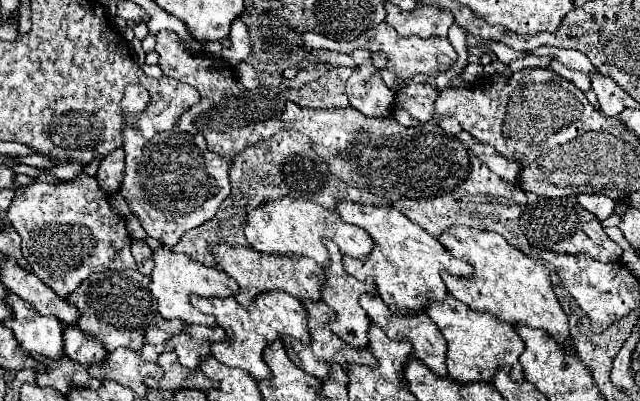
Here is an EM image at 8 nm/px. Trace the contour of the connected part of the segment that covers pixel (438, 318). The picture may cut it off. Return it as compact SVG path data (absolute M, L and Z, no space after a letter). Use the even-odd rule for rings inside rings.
M447 295L443 301L429 301L425 305L425 311L435 321L435 325L439 327L439 331L447 341L447 371L453 379L461 383L471 381L491 383L497 369L503 365L513 367L511 375L515 381L523 379L523 367L519 363L519 357L525 345L509 323L501 321L499 317L491 317L491 313L473 311L465 303L457 301L453 295Z

